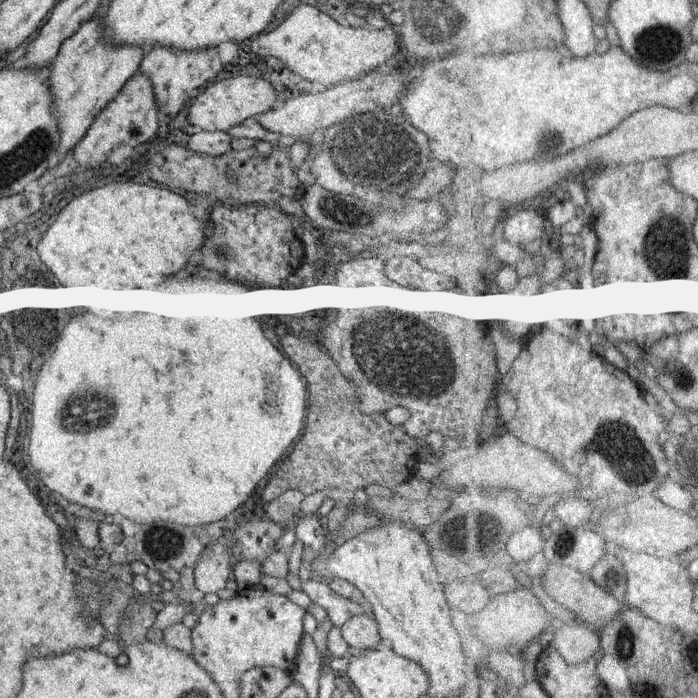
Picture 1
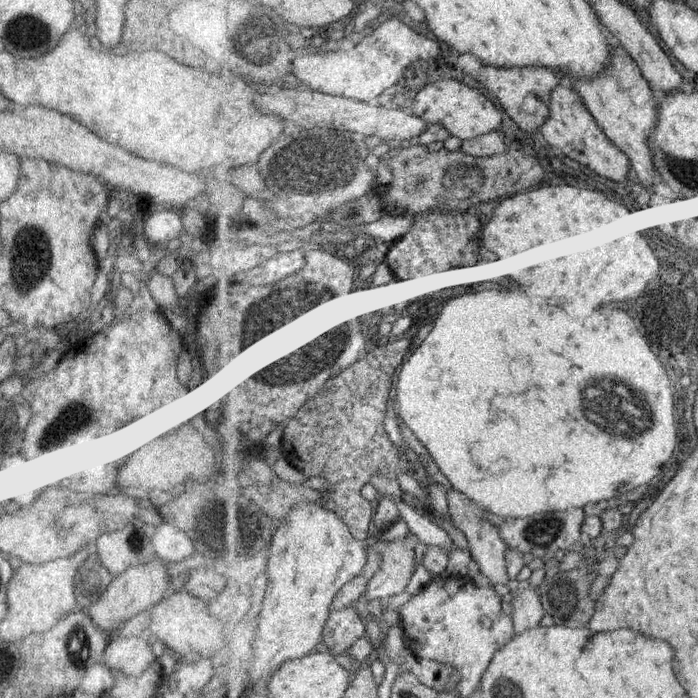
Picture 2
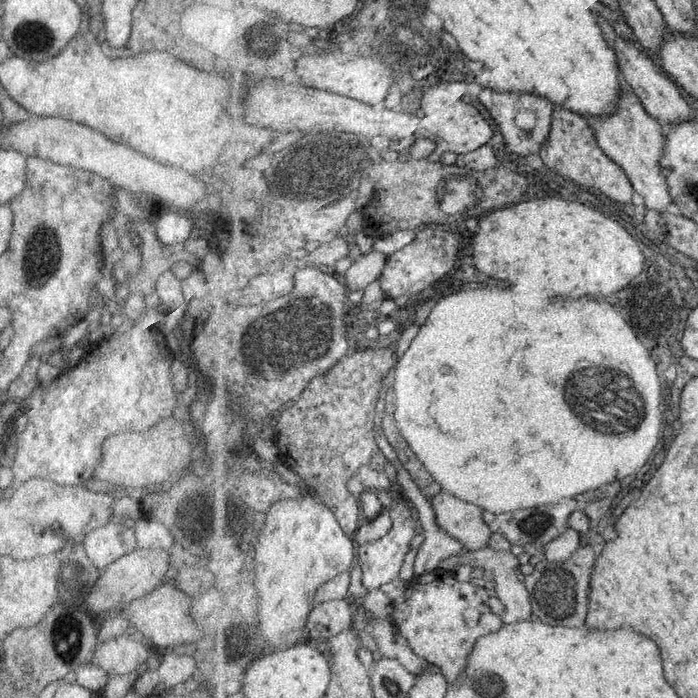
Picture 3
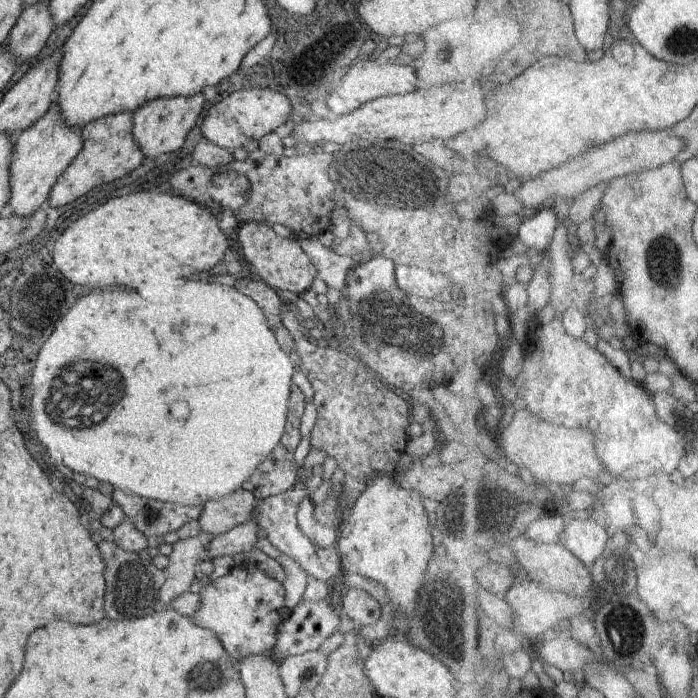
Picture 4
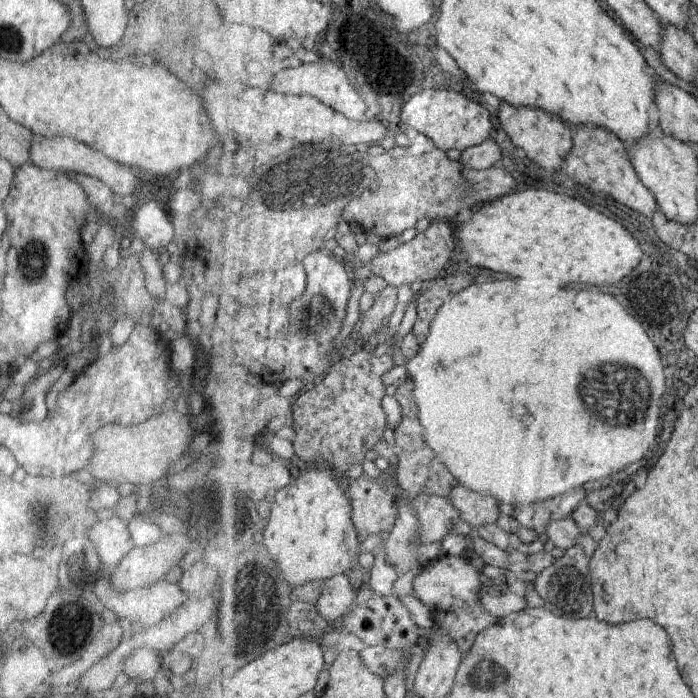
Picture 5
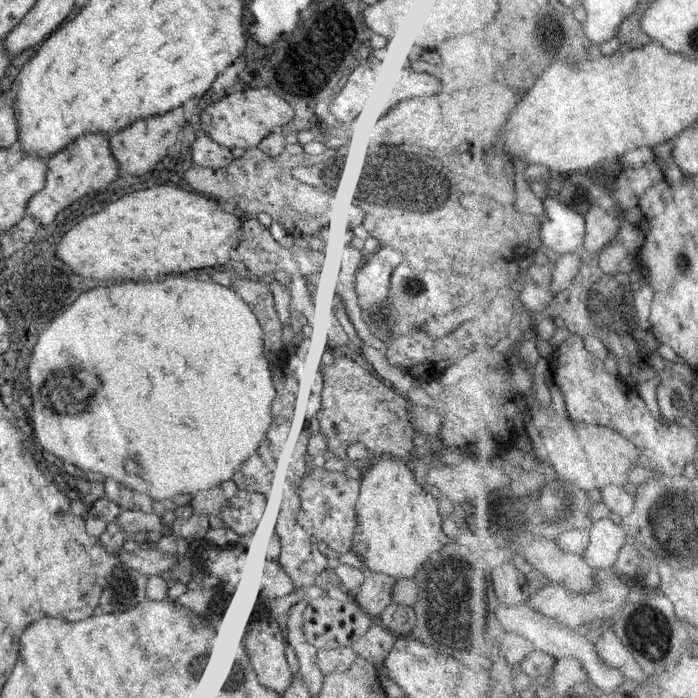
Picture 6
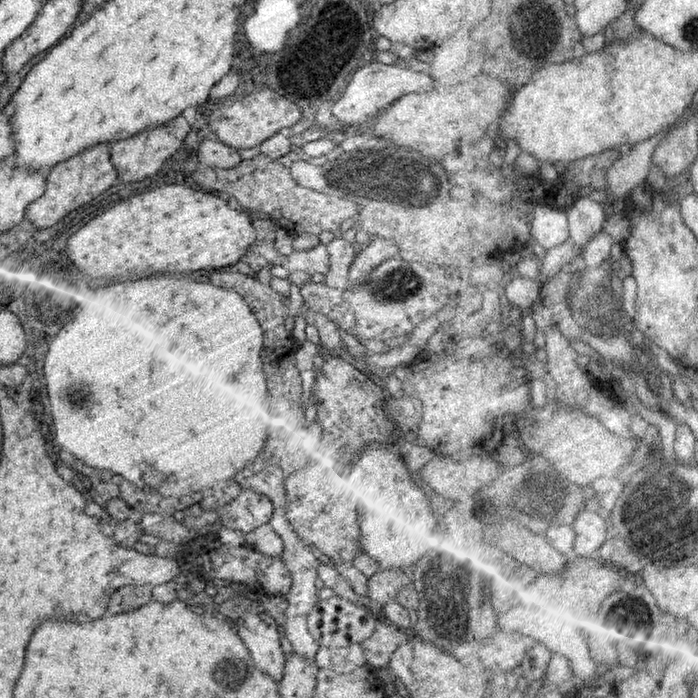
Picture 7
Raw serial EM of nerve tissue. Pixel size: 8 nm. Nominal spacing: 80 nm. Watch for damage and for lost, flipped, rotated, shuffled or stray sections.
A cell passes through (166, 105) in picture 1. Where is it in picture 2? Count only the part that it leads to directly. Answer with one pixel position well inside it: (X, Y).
(511, 86)

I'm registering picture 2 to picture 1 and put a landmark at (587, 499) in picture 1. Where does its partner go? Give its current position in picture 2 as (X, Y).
(115, 496)

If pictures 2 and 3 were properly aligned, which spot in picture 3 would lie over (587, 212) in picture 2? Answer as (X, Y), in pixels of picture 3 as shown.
(582, 225)

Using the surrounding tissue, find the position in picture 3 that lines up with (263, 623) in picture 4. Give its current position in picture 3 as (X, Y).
(426, 629)

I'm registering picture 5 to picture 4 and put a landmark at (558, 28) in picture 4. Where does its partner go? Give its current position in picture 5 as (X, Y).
(139, 28)

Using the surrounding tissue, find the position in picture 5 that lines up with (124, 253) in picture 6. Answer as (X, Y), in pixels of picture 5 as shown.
(567, 255)

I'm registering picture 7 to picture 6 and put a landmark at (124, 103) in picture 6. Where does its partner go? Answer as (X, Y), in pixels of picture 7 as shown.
(131, 105)

